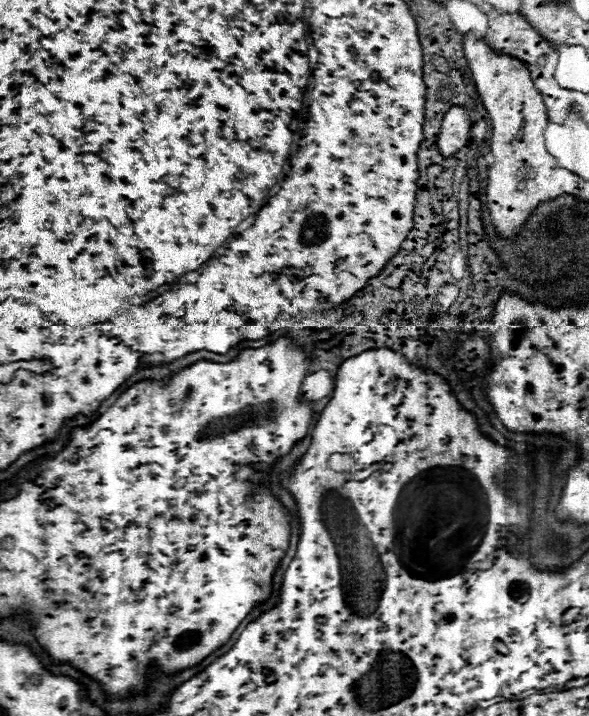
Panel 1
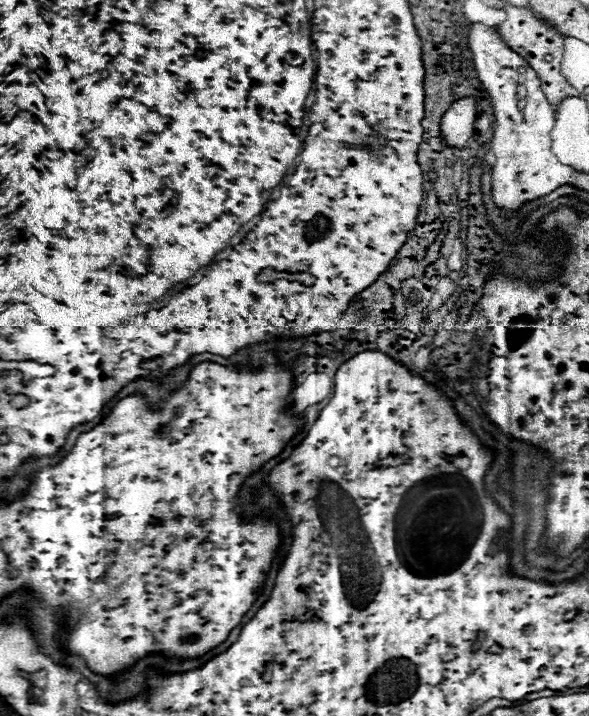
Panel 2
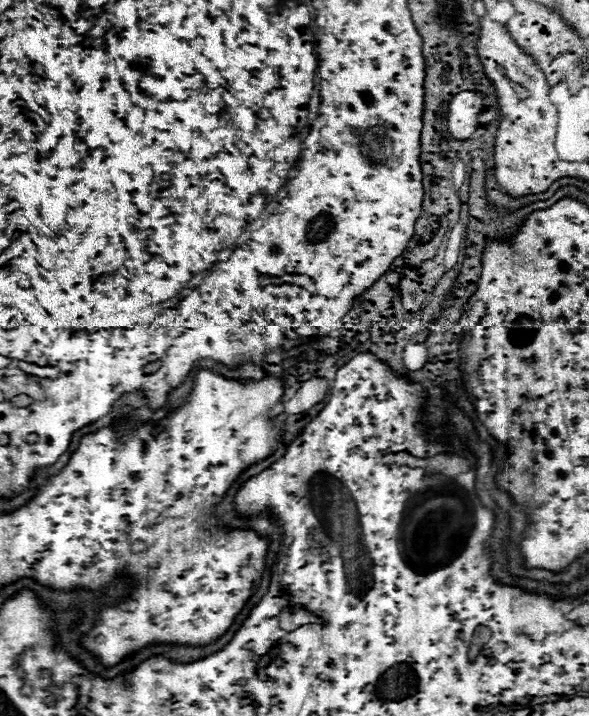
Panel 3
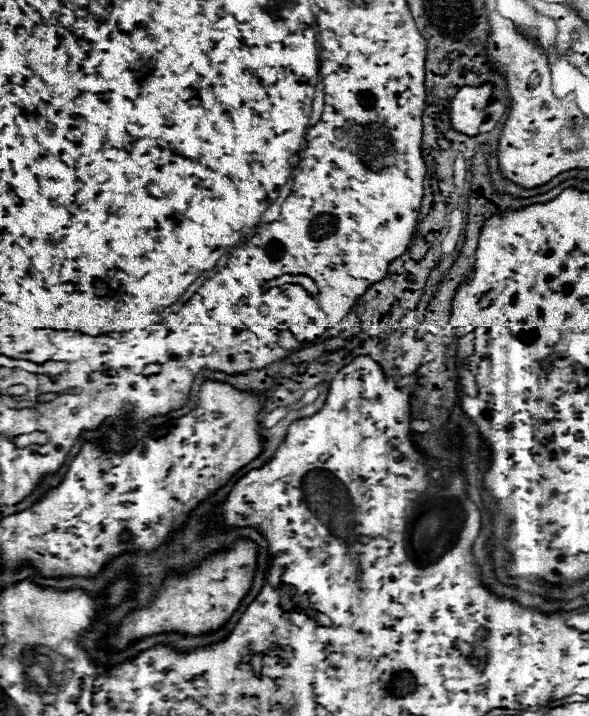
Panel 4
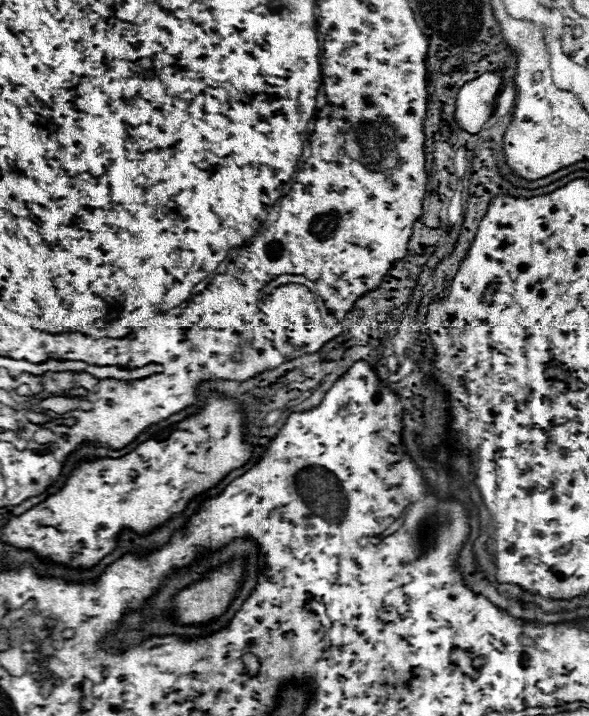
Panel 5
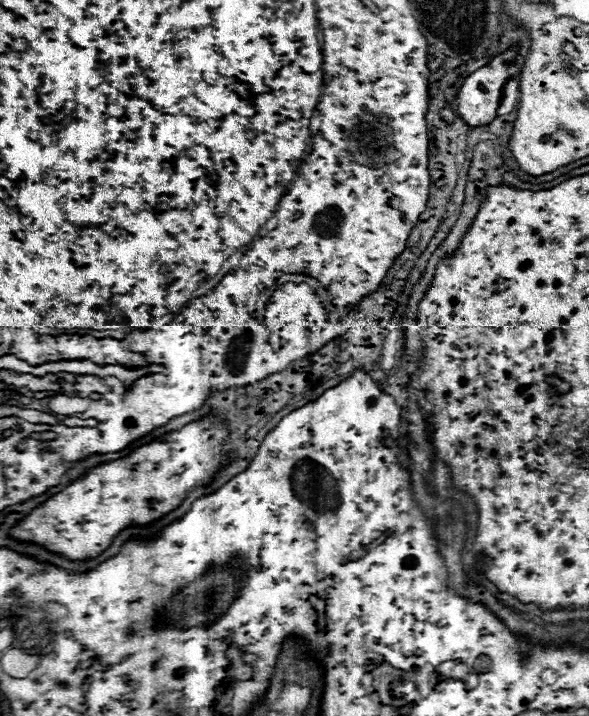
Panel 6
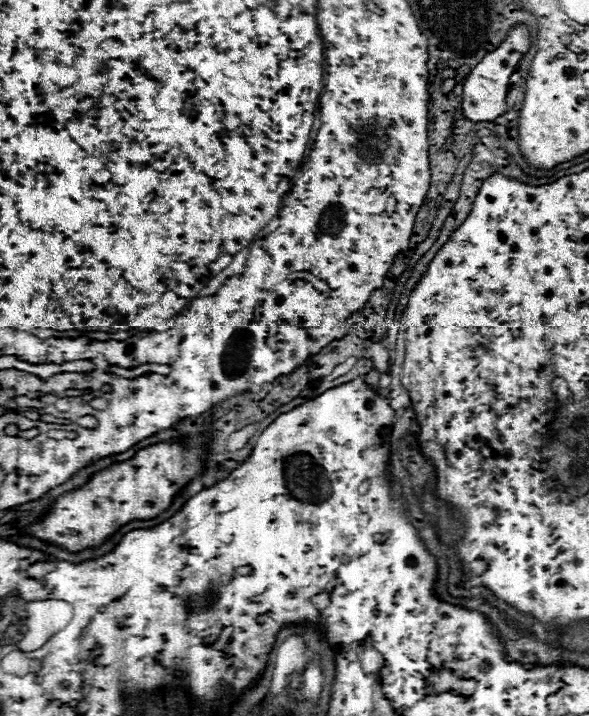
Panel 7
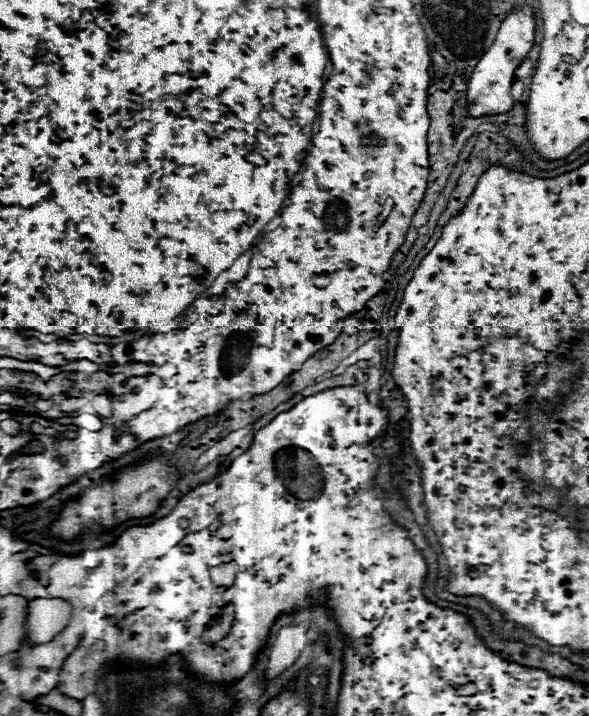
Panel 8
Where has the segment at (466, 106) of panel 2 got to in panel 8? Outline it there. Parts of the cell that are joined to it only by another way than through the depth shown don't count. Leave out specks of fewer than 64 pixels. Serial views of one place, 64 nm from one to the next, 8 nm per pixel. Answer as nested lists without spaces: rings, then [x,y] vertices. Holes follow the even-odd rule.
[[[516,8],[512,14],[506,16],[506,20],[500,26],[500,32],[496,36],[496,42],[488,48],[488,52],[480,58],[476,64],[468,88],[466,88],[466,100],[468,100],[468,114],[472,118],[480,116],[492,116],[492,114],[504,114],[512,110],[512,82],[514,82],[514,70],[522,64],[526,54],[530,52],[534,44],[534,16],[530,8]]]

